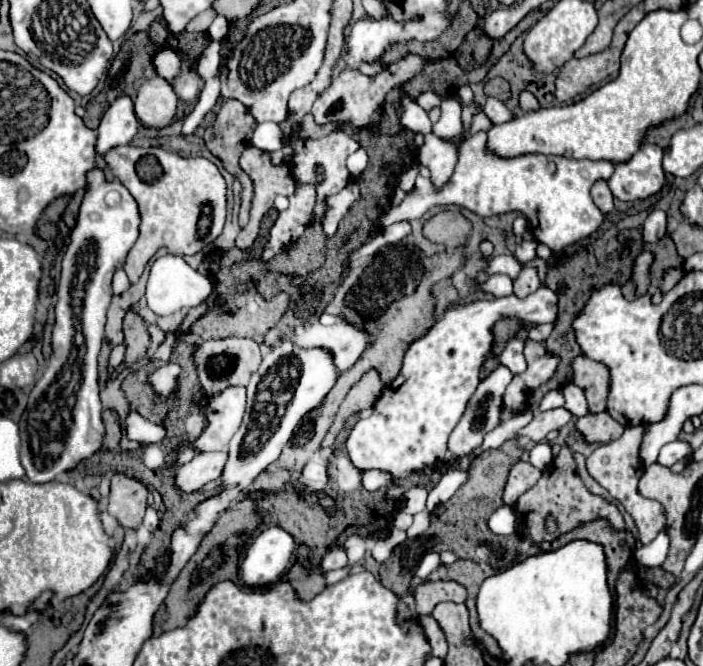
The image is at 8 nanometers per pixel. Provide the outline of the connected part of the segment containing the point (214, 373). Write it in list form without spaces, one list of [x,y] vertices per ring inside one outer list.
[[[220,339],[220,341],[204,341],[196,351],[198,363],[198,379],[204,395],[216,395],[230,385],[248,385],[252,373],[260,367],[262,355],[260,347],[252,339]]]

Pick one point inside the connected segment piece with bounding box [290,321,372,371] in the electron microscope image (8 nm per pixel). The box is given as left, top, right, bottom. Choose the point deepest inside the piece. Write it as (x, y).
(347, 342)

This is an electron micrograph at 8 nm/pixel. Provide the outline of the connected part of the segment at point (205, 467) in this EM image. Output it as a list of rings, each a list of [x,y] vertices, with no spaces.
[[[226,451],[200,453],[192,461],[176,469],[174,483],[182,493],[194,493],[202,485],[216,481],[222,475],[224,463],[226,463]]]

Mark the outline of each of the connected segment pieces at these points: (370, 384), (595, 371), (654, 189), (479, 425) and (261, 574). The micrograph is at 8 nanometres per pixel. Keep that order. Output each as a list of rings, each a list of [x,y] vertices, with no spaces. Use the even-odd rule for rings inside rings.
[[[368,371],[368,373],[348,391],[346,399],[342,401],[342,405],[340,405],[336,417],[334,417],[334,423],[332,423],[332,427],[330,427],[330,431],[328,431],[328,435],[326,435],[326,437],[330,437],[330,439],[326,439],[326,443],[328,443],[328,441],[334,443],[336,435],[340,433],[340,429],[344,427],[344,423],[346,423],[346,419],[348,419],[350,415],[354,415],[354,413],[358,413],[358,411],[362,411],[362,409],[372,407],[374,401],[378,399],[378,395],[382,393],[382,387],[384,387],[384,383],[380,381],[378,373],[376,373],[376,371]]]
[[[578,355],[572,361],[572,369],[574,369],[572,381],[584,391],[590,411],[592,413],[606,411],[606,399],[608,399],[608,389],[610,389],[608,367],[584,355]]]
[[[642,145],[642,149],[626,163],[618,163],[614,175],[608,179],[610,191],[620,201],[640,201],[658,193],[664,183],[664,169],[660,165],[664,151],[656,145]]]
[[[498,365],[486,379],[480,381],[476,393],[470,397],[468,401],[468,407],[460,419],[460,423],[456,425],[456,429],[452,431],[450,435],[450,441],[448,441],[448,449],[460,457],[468,455],[474,447],[478,447],[482,443],[482,437],[486,433],[490,433],[492,429],[496,429],[500,425],[500,405],[504,405],[502,397],[504,397],[504,389],[512,383],[512,377],[514,373],[506,367],[506,365]]]
[[[270,527],[252,539],[240,563],[240,579],[248,587],[268,587],[290,569],[294,555],[294,537],[280,527]]]

